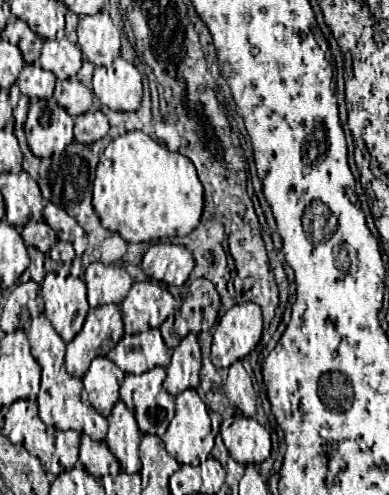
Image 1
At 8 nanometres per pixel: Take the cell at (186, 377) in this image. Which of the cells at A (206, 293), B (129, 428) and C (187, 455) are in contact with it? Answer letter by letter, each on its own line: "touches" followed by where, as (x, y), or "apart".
A: touches (187, 335)
B: apart
C: touches (185, 390)

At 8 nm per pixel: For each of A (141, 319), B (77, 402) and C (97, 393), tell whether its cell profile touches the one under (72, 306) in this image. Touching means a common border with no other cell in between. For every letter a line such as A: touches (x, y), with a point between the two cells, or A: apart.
A: apart
B: touches (53, 326)
C: apart

